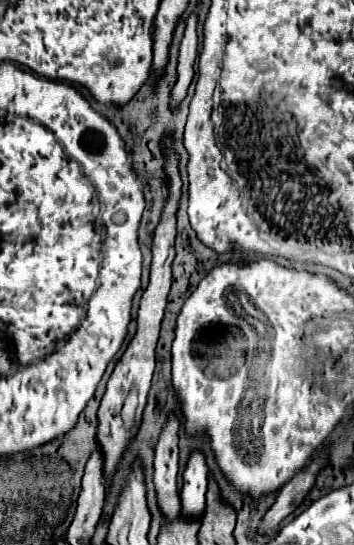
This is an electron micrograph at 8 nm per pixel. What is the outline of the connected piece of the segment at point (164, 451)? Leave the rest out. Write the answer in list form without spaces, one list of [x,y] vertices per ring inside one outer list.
[[[170,416],[166,422],[160,442],[156,446],[154,456],[154,488],[156,488],[156,502],[158,510],[164,520],[174,520],[180,516],[182,504],[180,494],[176,486],[176,474],[178,474],[178,428],[180,420],[178,416]]]

